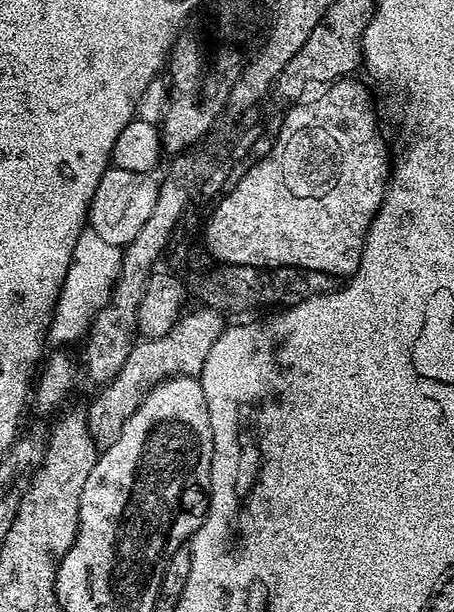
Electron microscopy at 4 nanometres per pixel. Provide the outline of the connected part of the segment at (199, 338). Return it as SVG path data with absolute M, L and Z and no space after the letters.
M203 307L191 313L186 312L177 320L175 326L163 337L140 340L136 342L123 368L109 384L100 391L85 411L89 435L95 441L98 450L105 450L114 444L122 432L126 418L138 408L141 396L162 379L174 375L200 376L204 372L204 362L211 345L218 339L227 326L227 321L215 309Z

